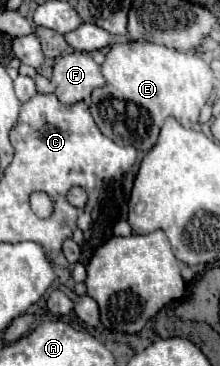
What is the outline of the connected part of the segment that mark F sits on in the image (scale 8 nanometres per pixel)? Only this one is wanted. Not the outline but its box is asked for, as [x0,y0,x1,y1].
[52,53,106,105]

